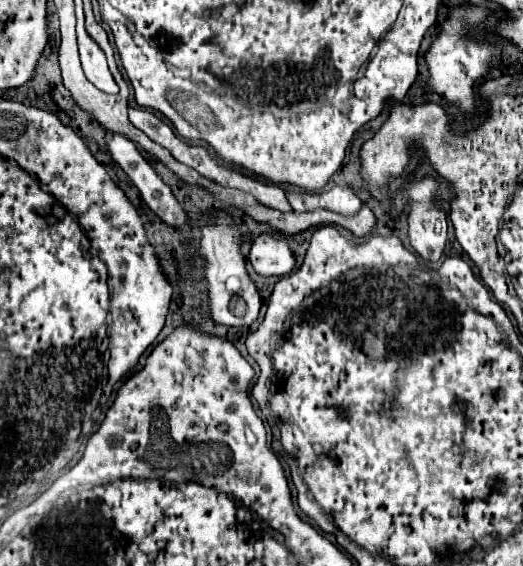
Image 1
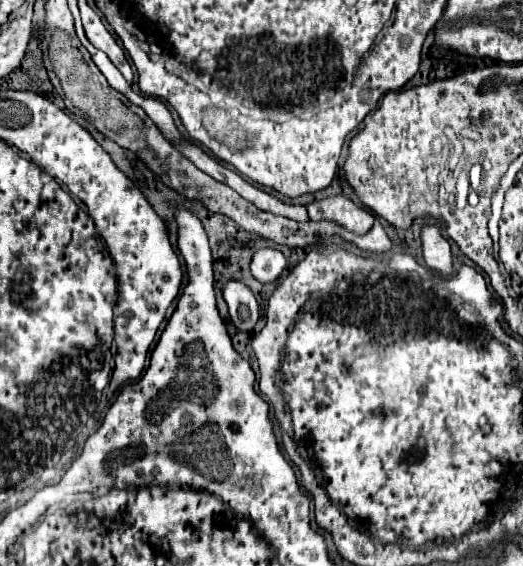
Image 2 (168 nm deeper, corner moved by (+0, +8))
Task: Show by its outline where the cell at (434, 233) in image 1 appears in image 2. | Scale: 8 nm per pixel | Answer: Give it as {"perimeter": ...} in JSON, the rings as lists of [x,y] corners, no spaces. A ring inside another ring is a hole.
{"perimeter":[[[423,224],[421,244],[423,244],[425,264],[441,274],[451,274],[453,268],[451,246],[447,238],[441,234],[441,228],[437,224]]]}

